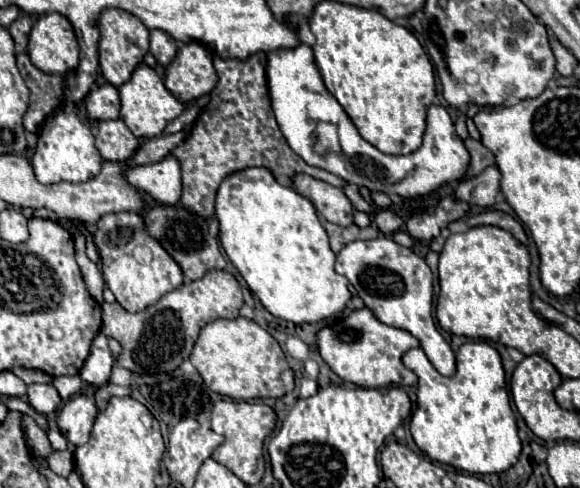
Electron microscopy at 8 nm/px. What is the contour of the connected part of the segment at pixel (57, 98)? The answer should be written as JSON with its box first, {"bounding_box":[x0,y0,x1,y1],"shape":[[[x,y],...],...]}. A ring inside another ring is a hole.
{"bounding_box":[16,53,64,133],"shape":[[[26,53],[16,55],[20,75],[30,89],[30,107],[24,115],[24,127],[36,133],[38,127],[54,113],[54,109],[64,101],[64,79],[62,75],[50,75],[36,69]]]}

